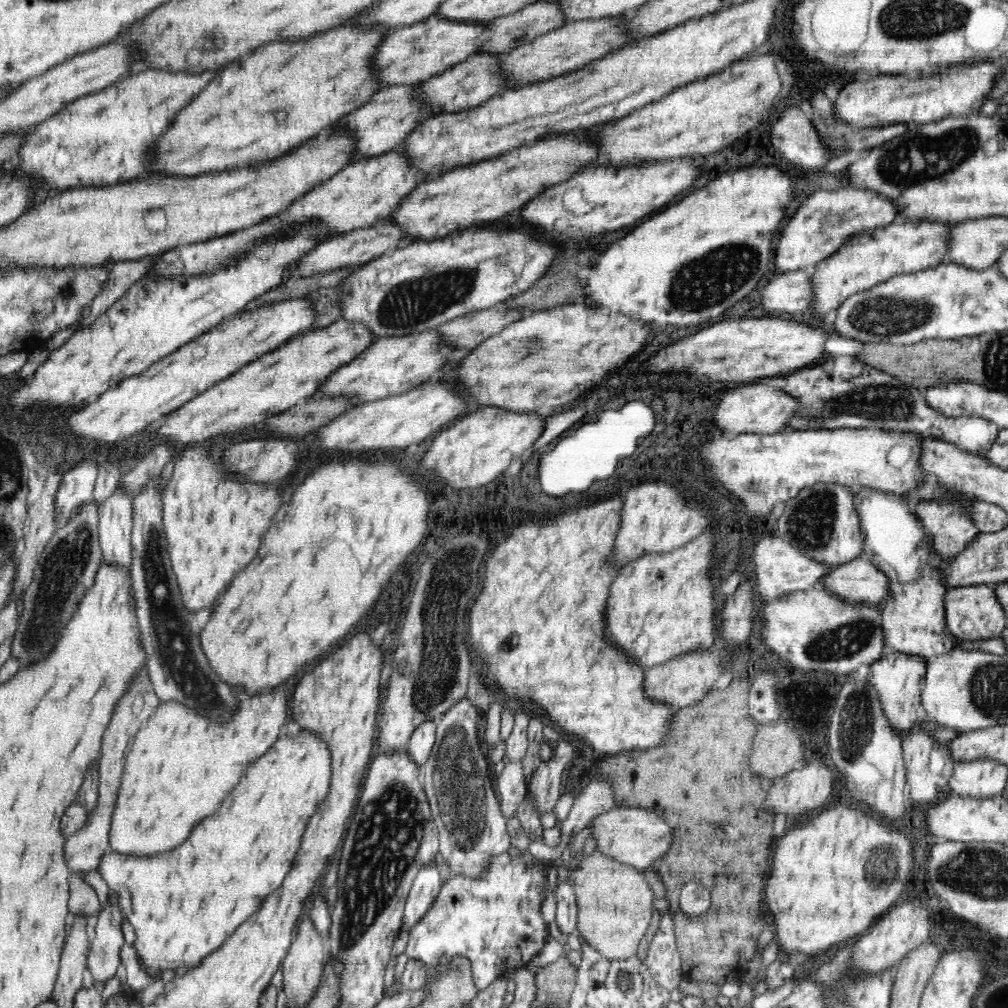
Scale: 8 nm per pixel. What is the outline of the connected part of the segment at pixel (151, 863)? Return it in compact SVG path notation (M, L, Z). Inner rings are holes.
M299 731L294 736L278 736L276 744L258 760L254 760L248 768L246 768L246 776L240 779L240 782L227 794L224 800L219 804L218 812L206 817L197 826L190 831L190 836L186 838L182 844L176 846L175 849L169 850L168 853L158 853L157 856L150 857L134 857L116 853L108 849L101 858L97 871L103 876L107 882L109 890L122 909L122 914L128 919L128 922L134 927L134 952L138 953L138 962L140 965L146 966L152 974L156 974L158 970L162 970L162 974L168 974L166 982L172 978L172 968L184 968L184 972L188 968L197 968L206 957L210 956L214 951L221 948L225 944L225 940L233 934L233 932L243 922L246 922L254 913L257 913L262 906L265 898L279 886L286 878L296 854L304 830L310 821L310 816L318 810L318 804L326 798L327 791L330 790L330 749L326 745L326 741L322 741L322 737L318 737L316 733L302 733Z

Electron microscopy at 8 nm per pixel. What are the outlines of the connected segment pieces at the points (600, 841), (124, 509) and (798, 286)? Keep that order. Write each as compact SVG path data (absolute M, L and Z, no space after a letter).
M614 806L604 814L596 814L590 821L588 828L596 839L598 852L641 871L650 868L662 854L670 850L672 829L664 818L651 809Z
M116 487L114 494L99 506L99 542L104 562L132 567L132 528L133 500L124 487Z
M800 269L777 274L762 292L762 304L774 312L802 312L810 306L810 271Z

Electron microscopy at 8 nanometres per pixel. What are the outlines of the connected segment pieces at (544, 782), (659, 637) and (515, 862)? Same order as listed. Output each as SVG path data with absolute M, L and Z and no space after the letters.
M559 738L559 745L553 748L553 757L539 765L527 784L527 792L540 816L552 811L562 792L562 774L574 758L574 744L568 738Z
M705 531L668 554L645 554L620 568L610 586L602 634L610 645L626 653L631 664L640 665L646 672L674 657L716 646L721 608L713 600L712 550L714 534Z
M506 852L492 858L489 869L481 877L464 877L462 873L451 875L441 886L429 911L410 929L405 948L408 959L422 961L426 967L426 978L435 979L445 973L452 957L466 957L470 963L470 974L474 977L474 986L480 990L494 982L498 974L528 965L542 952L549 935L548 926L542 917L542 903L548 890L545 869L536 861L535 865L536 867L529 869L522 856L510 856Z

